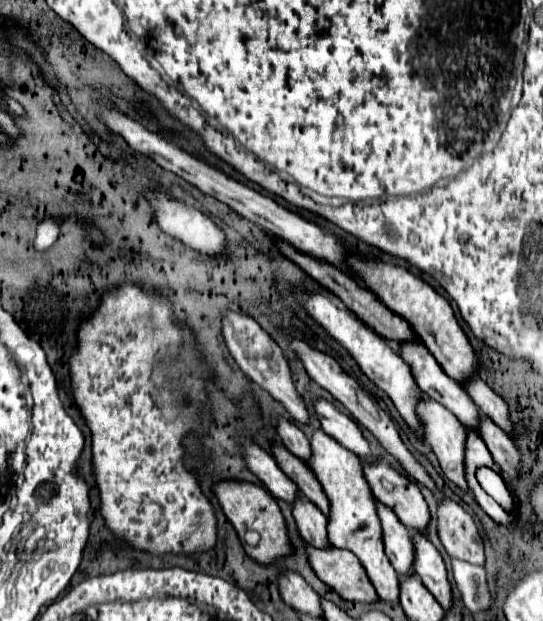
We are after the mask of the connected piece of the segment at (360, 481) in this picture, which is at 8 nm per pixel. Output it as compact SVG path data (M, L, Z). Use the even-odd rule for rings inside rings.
M313 430L311 438L311 456L307 460L307 468L317 476L317 480L323 486L325 496L329 498L329 522L327 522L327 538L329 544L335 548L347 548L351 550L359 562L363 564L371 584L375 586L379 598L397 602L399 598L399 576L395 574L391 562L387 562L387 556L383 552L383 540L379 530L379 516L375 514L373 494L367 486L367 480L363 478L363 470L359 470L359 456L335 442L329 434L323 430Z

